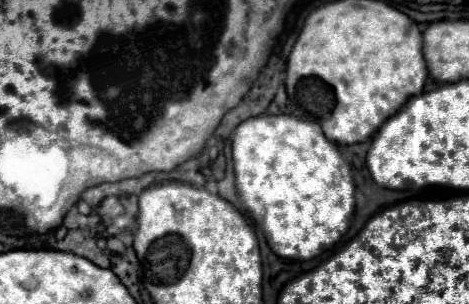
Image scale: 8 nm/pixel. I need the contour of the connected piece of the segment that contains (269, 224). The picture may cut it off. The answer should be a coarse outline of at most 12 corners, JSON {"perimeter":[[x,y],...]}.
{"perimeter":[[315,121],[233,133],[239,197],[275,255],[345,235],[353,173]]}

